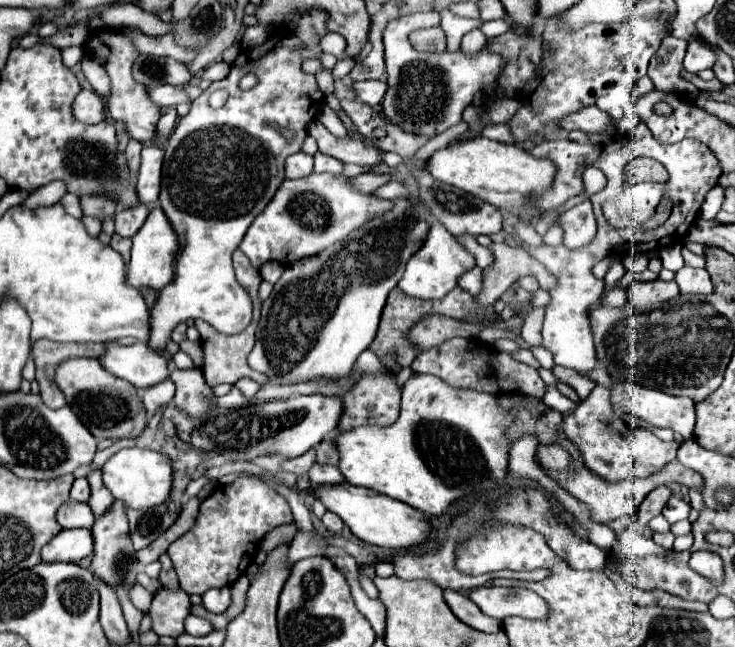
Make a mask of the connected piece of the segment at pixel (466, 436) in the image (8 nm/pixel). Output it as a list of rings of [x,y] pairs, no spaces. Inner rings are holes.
[[[414,372],[402,388],[400,418],[392,426],[358,426],[354,430],[336,430],[334,444],[340,454],[338,470],[346,482],[378,490],[394,500],[400,500],[426,514],[446,514],[448,506],[466,494],[492,490],[502,484],[508,468],[508,444],[502,438],[510,426],[510,412],[496,404],[496,396],[458,390],[448,386],[438,376]]]

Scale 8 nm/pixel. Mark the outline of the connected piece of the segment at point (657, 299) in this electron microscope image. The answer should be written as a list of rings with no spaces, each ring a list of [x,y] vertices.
[[[652,280],[652,282],[632,282],[628,288],[628,300],[634,308],[654,308],[662,302],[668,302],[680,294],[678,284],[674,280]]]

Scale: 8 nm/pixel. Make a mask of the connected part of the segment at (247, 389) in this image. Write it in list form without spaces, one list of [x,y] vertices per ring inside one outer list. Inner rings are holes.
[[[240,378],[234,386],[236,386],[236,388],[240,388],[240,392],[242,392],[246,398],[254,398],[254,396],[256,396],[256,392],[260,390],[260,384],[258,384],[258,382],[254,382],[252,378]]]

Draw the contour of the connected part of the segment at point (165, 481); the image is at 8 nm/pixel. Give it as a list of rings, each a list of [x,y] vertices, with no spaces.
[[[124,448],[108,458],[102,466],[102,480],[104,486],[112,492],[112,496],[124,502],[128,508],[150,508],[162,504],[172,486],[172,466],[170,458],[152,450],[142,448]]]

